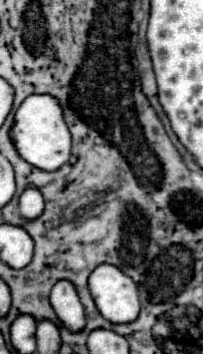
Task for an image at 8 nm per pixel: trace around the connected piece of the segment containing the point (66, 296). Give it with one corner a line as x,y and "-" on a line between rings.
57,282
57,286
53,286
51,306
69,332
81,332
85,328
85,310
71,282

